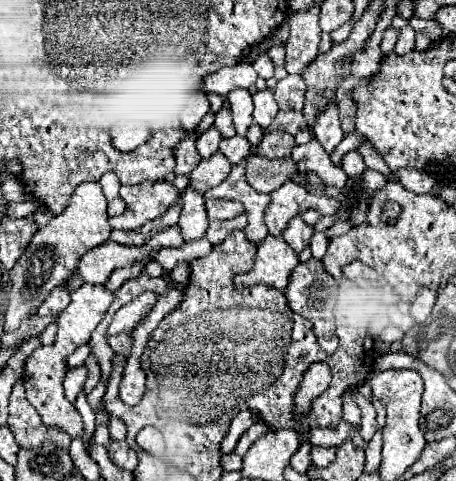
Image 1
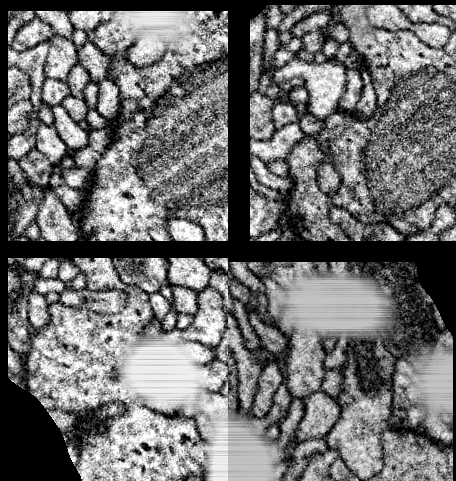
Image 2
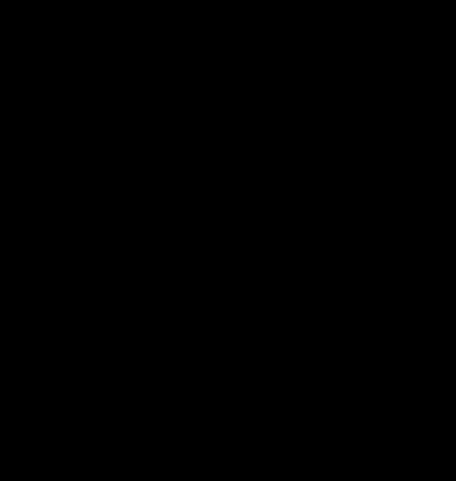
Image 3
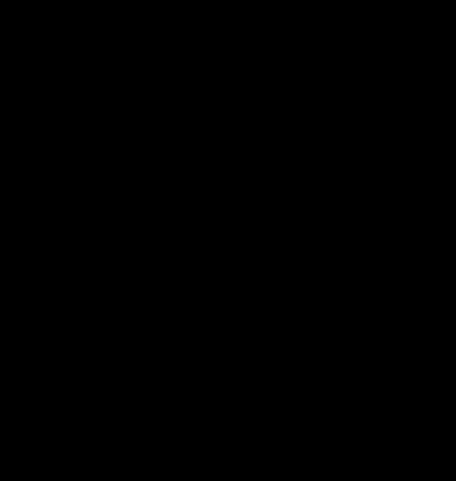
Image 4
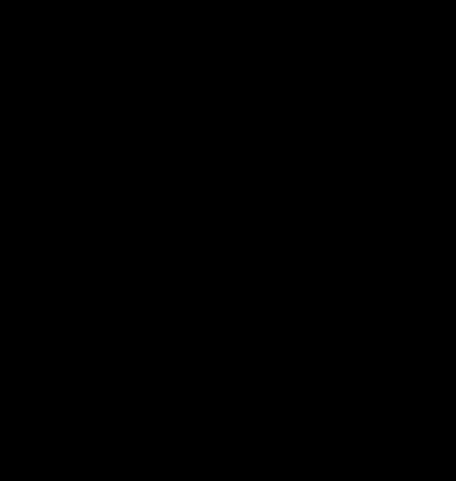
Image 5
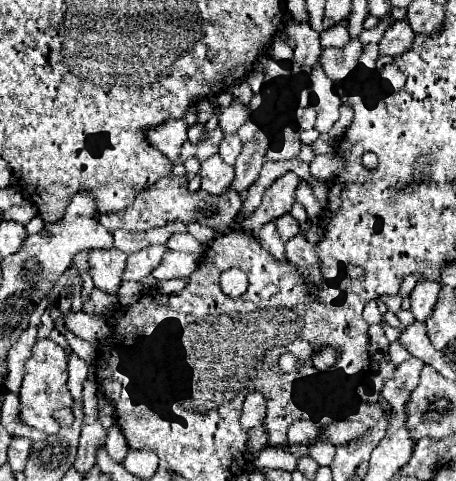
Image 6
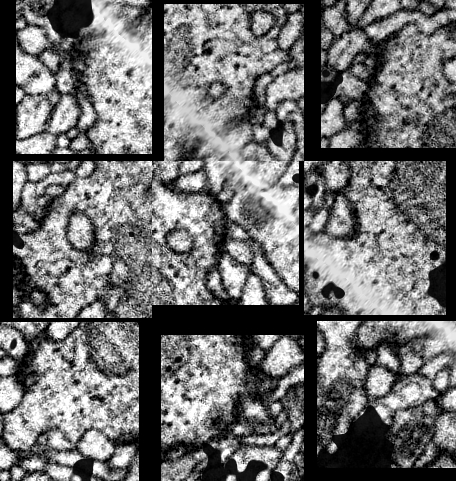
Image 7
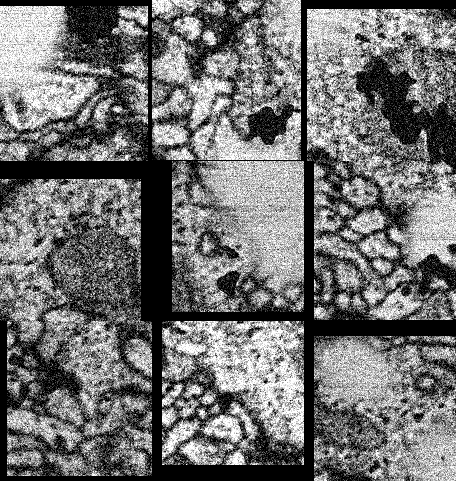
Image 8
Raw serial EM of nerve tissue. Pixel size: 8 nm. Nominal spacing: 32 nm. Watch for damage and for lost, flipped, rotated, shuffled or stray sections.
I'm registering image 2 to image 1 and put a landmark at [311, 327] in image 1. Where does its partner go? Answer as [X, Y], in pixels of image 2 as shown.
[361, 217]

